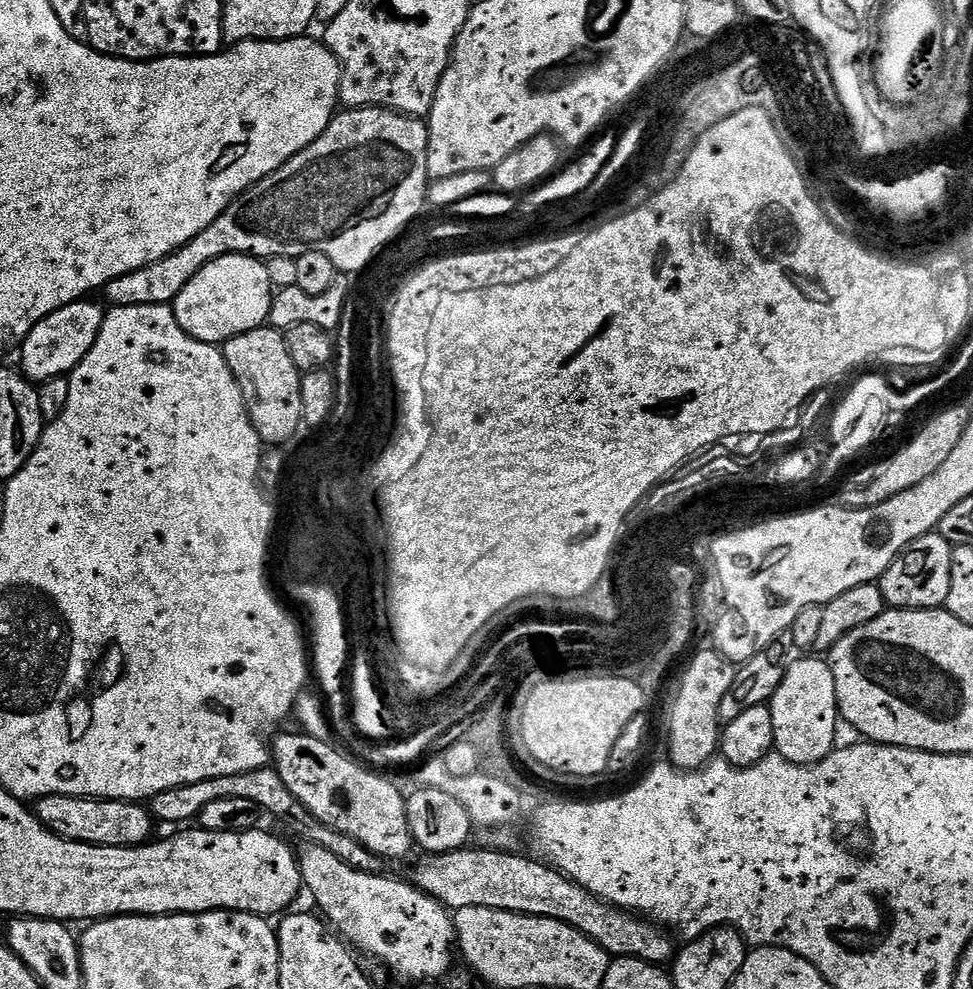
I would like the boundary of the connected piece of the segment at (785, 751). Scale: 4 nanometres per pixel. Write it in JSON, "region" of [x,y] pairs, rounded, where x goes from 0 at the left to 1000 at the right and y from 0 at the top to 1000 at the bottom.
{"region":[[[843,663],[820,665],[807,674],[805,688],[790,708],[795,733],[799,763],[816,774],[837,774],[854,761],[859,754],[859,736],[863,734],[860,698],[854,670]]]}

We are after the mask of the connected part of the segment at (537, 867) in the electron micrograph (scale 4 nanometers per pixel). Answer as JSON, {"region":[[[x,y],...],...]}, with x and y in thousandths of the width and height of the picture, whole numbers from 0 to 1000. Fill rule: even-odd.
{"region":[[[478,855],[470,861],[453,861],[436,868],[440,870],[434,871],[421,885],[422,893],[461,920],[503,918],[533,926],[576,930],[606,948],[629,969],[651,967],[682,977],[694,968],[696,956],[691,956],[690,948],[686,946],[688,943],[679,935],[655,923],[633,918],[624,910],[615,909],[597,894],[591,894],[579,886],[566,874],[546,865],[533,866],[530,861],[509,861],[506,857],[485,856]]]}

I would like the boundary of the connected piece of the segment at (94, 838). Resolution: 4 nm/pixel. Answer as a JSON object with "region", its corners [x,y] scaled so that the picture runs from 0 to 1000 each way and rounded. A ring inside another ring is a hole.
{"region":[[[51,805],[36,810],[37,826],[55,843],[72,851],[110,857],[131,857],[153,852],[158,830],[147,812],[134,809],[99,809],[95,805]],[[153,844],[153,845],[152,845]]]}

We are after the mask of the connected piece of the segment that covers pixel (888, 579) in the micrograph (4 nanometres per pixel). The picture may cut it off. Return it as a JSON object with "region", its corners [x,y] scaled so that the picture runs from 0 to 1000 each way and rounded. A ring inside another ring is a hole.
{"region":[[[965,537],[954,538],[935,548],[935,552],[904,581],[902,592],[909,602],[910,612],[914,616],[970,615],[972,604],[976,601],[976,560],[979,553]]]}

